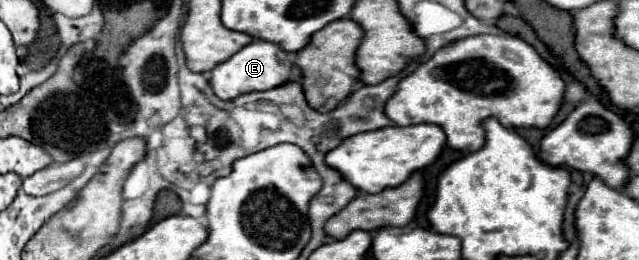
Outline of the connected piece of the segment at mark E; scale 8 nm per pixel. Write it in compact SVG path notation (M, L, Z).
M255 40L255 42L247 44L245 48L241 48L229 60L215 66L211 70L211 80L209 82L211 82L211 88L217 94L217 98L233 100L233 98L237 98L241 94L247 94L247 92L271 90L271 88L281 86L289 78L291 68L293 68L293 64L291 64L287 52L283 52L277 44L265 42L265 40Z

